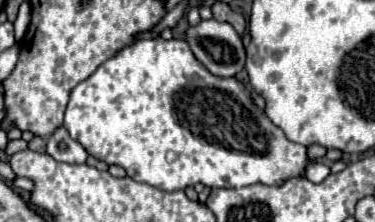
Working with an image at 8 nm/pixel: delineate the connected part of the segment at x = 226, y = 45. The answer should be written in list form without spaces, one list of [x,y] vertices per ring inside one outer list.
[[[203,19],[187,27],[185,41],[189,43],[195,59],[207,67],[215,77],[235,77],[245,69],[245,47],[239,33],[229,25],[215,19]]]

